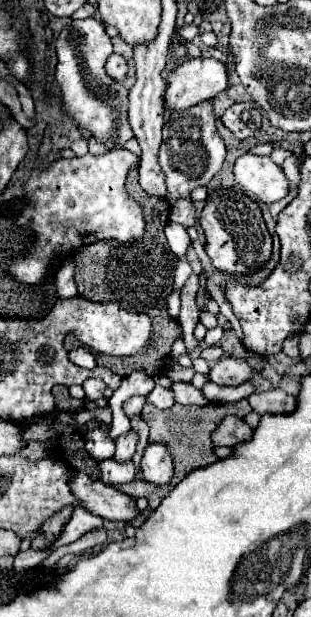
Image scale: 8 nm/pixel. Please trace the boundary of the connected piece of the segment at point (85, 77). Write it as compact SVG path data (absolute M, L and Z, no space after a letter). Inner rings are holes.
M96 18L72 20L56 40L56 54L56 80L62 90L66 112L82 128L92 130L94 136L108 146L108 150L122 148L122 144L132 138L128 124L128 90L112 80L104 70L104 64L112 54L112 42L104 30L104 24Z

